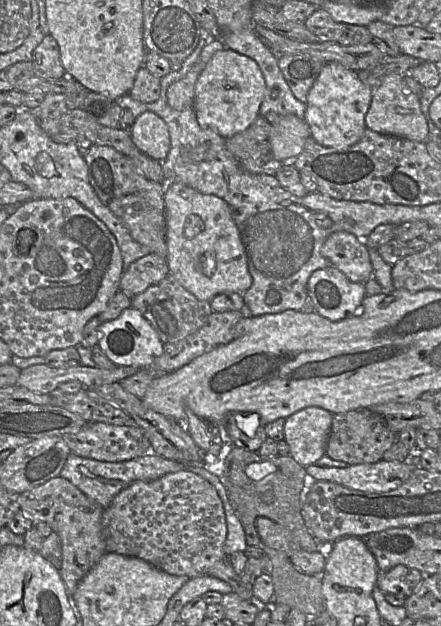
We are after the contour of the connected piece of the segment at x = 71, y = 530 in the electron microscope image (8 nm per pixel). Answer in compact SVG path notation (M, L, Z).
M60 476L20 494L19 506L34 524L45 522L60 537L62 562L59 573L68 596L72 597L79 582L106 553L101 525L104 508Z

